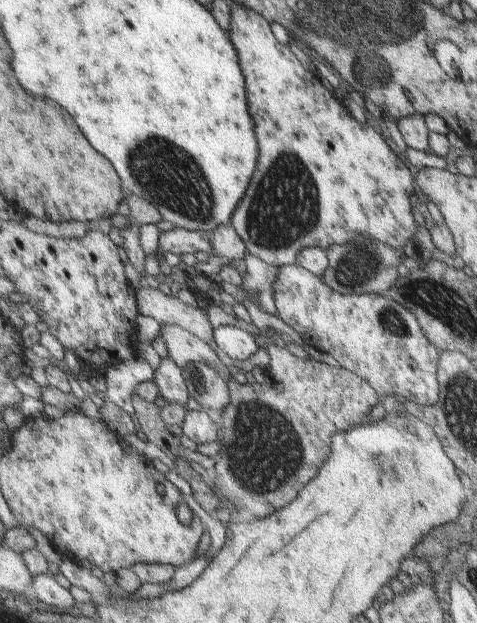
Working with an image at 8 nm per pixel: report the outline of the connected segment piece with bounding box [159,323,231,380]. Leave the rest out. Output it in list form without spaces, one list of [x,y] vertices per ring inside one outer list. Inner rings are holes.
[[[159,324],[160,336],[163,339],[167,355],[183,368],[187,362],[207,363],[216,368],[227,380],[231,378],[226,365],[215,352],[215,349],[202,338],[194,335],[176,324]]]

